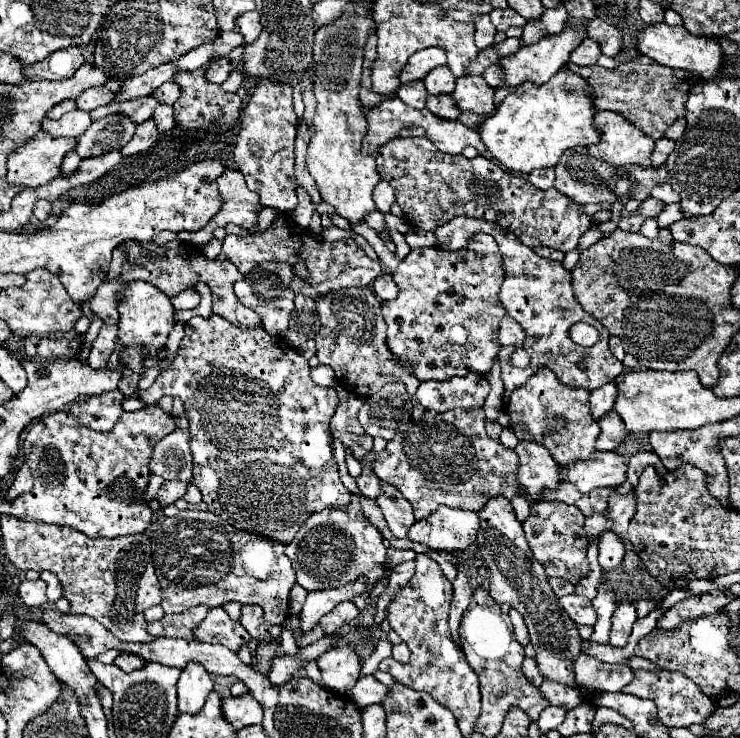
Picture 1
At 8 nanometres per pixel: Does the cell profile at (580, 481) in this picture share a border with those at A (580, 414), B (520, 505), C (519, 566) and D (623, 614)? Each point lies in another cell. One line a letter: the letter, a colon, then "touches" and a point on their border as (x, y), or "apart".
A: touches (578, 460)
B: apart
C: apart
D: apart

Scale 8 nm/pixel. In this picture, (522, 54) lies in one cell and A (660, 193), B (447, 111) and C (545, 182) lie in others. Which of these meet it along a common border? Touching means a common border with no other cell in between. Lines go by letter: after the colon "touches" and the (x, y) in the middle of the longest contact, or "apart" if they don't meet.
A: apart
B: apart
C: apart

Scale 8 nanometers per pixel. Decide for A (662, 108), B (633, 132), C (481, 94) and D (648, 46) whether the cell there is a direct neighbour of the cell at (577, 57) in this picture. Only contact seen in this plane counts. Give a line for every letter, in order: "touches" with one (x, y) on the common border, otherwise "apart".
A: touches (582, 65)
B: apart
C: apart
D: apart

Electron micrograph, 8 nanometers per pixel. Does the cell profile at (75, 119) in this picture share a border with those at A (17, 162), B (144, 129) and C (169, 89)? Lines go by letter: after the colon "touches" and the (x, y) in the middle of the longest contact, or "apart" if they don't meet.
A: touches (58, 136)
B: apart
C: apart

